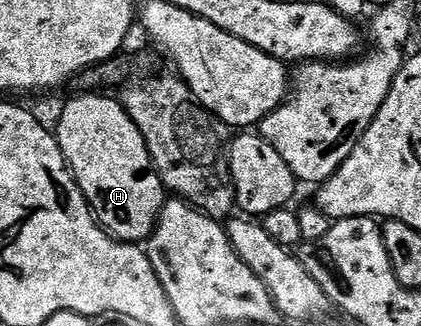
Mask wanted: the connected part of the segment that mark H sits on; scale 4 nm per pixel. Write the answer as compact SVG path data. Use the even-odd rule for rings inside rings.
M77 94L74 95L74 100L66 102L65 109L57 120L57 128L55 127L57 145L61 147L61 153L69 163L69 171L77 179L77 185L81 187L81 193L98 224L116 239L145 242L153 235L157 216L167 199L167 189L153 166L153 159L149 157L143 134L139 134L135 122L131 122L131 118L125 113L120 99L113 97L112 100L109 96L101 95Z

